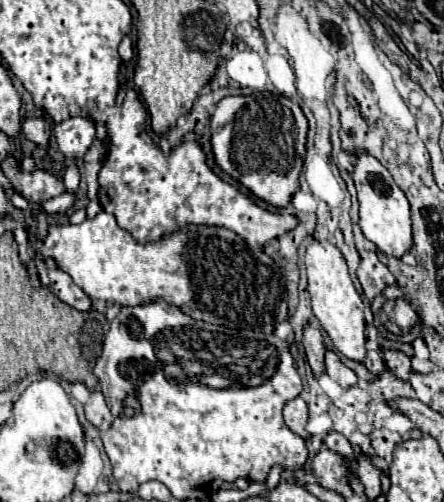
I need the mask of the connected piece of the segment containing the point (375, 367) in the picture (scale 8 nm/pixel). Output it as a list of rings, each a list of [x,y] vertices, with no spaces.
[[[372,350],[366,354],[364,364],[368,366],[368,370],[370,370],[370,372],[382,372],[382,370],[386,368],[384,358],[382,358],[382,352],[372,352]]]

